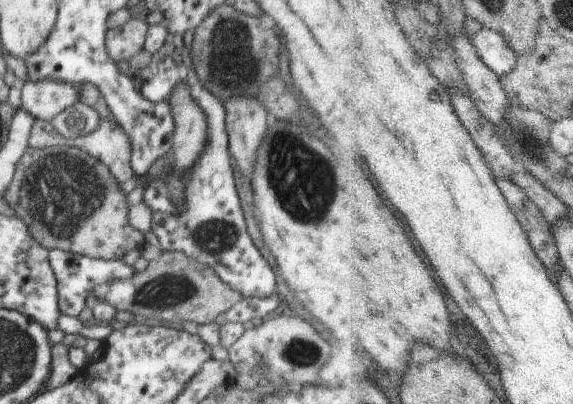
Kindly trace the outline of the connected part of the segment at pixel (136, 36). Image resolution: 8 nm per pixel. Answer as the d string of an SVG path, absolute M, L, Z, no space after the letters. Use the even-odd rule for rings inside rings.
M131 19L120 27L109 29L106 38L106 51L116 62L128 61L144 48L149 25L142 19Z

